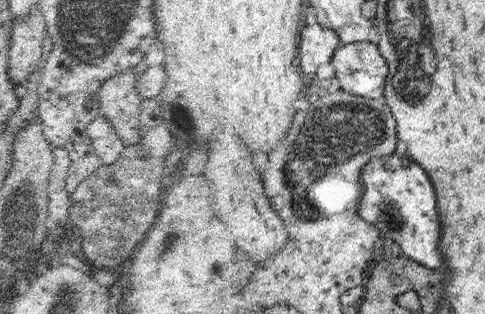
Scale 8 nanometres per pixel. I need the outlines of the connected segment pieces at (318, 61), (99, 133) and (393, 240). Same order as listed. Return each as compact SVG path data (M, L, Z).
M319 24L304 25L299 65L308 78L319 81L321 68L333 63L340 44L342 39L334 29Z
M102 110L88 124L87 134L96 149L96 155L102 159L102 164L110 165L116 162L126 150L126 143L116 133L112 121L102 113Z
M395 154L387 158L374 159L364 170L364 187L366 192L362 196L362 208L360 215L368 222L376 223L382 231L382 236L388 244L398 244L402 247L406 256L414 259L428 268L440 268L446 264L446 256L440 248L442 238L444 238L444 228L442 228L442 218L440 218L440 208L438 208L438 194L434 188L432 178L428 172L422 168L421 164L416 164L412 157Z

